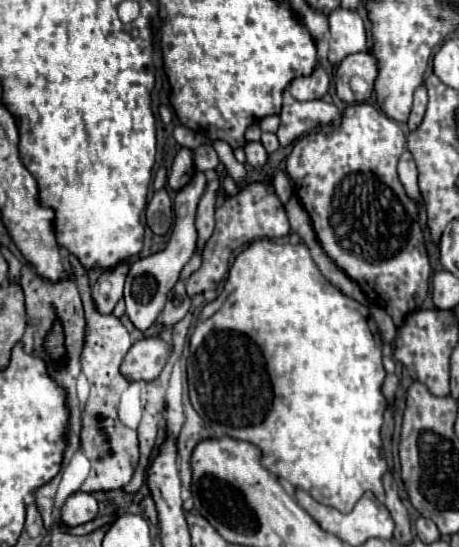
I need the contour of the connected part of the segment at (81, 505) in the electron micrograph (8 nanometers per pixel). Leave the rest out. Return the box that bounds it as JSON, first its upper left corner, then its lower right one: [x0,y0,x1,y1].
[62,492,98,526]

